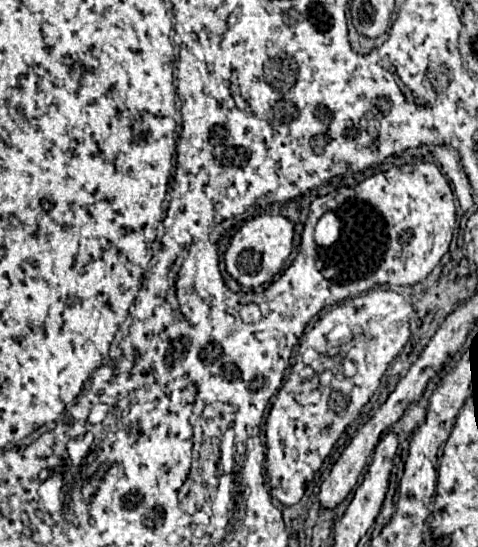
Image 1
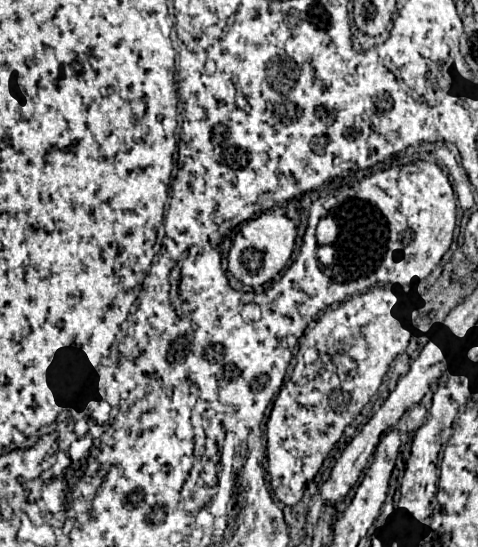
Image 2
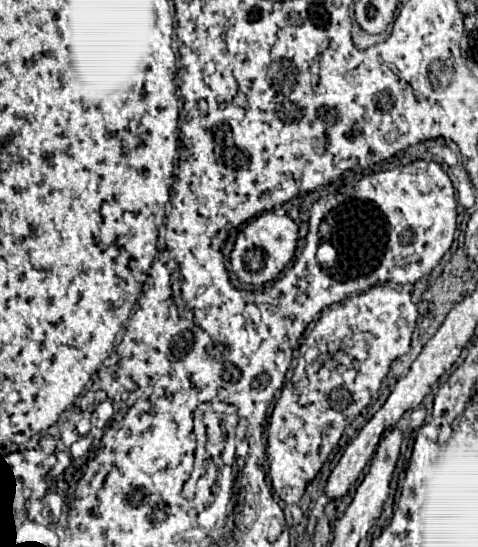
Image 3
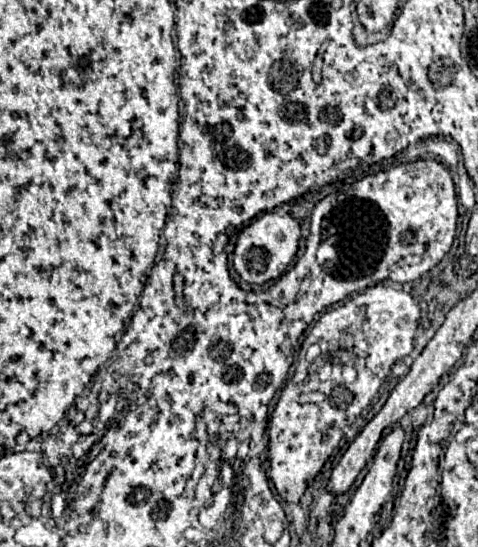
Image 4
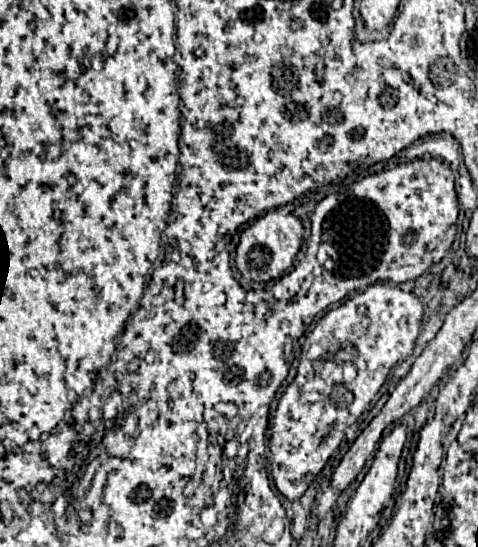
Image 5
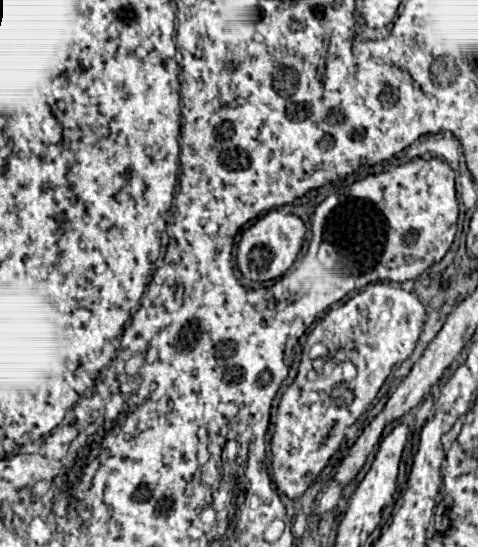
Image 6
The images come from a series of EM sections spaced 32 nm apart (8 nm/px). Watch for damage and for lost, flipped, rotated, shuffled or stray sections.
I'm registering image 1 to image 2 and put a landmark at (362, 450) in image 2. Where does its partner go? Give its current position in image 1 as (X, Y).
(362, 450)

